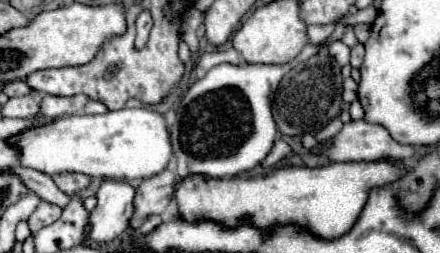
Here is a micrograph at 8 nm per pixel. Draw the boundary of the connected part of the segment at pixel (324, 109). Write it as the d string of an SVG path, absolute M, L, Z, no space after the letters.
M318 53L308 61L300 63L286 75L274 97L274 121L278 133L300 137L304 133L316 135L326 127L342 109L342 67L328 55Z

